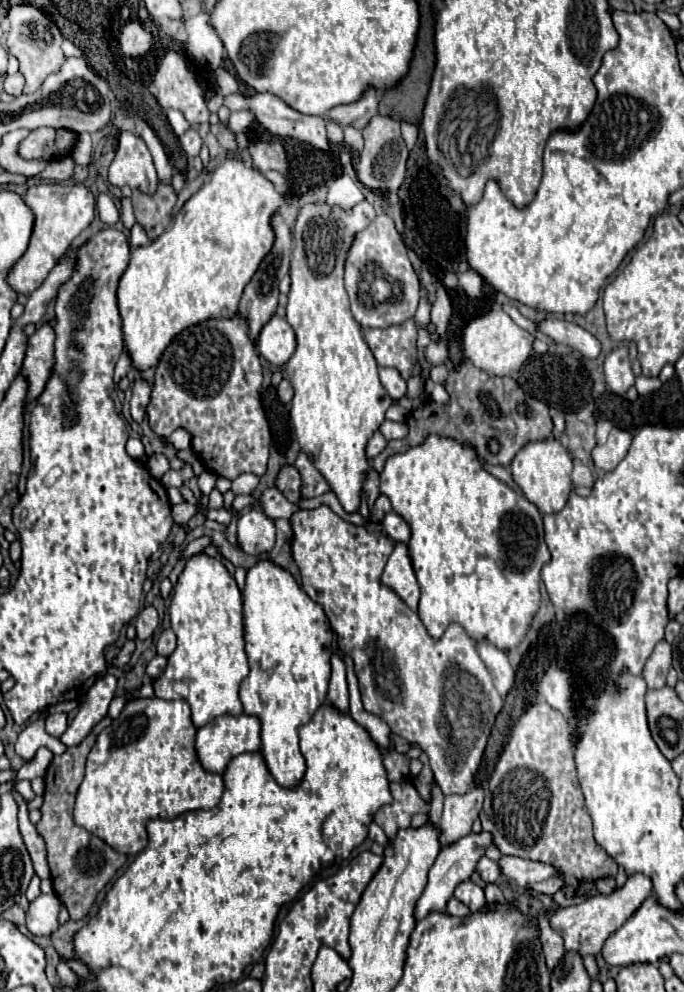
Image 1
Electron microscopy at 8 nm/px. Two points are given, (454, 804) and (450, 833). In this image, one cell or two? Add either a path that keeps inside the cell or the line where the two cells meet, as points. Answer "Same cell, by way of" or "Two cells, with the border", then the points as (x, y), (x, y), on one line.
Same cell, by way of (451, 832)

